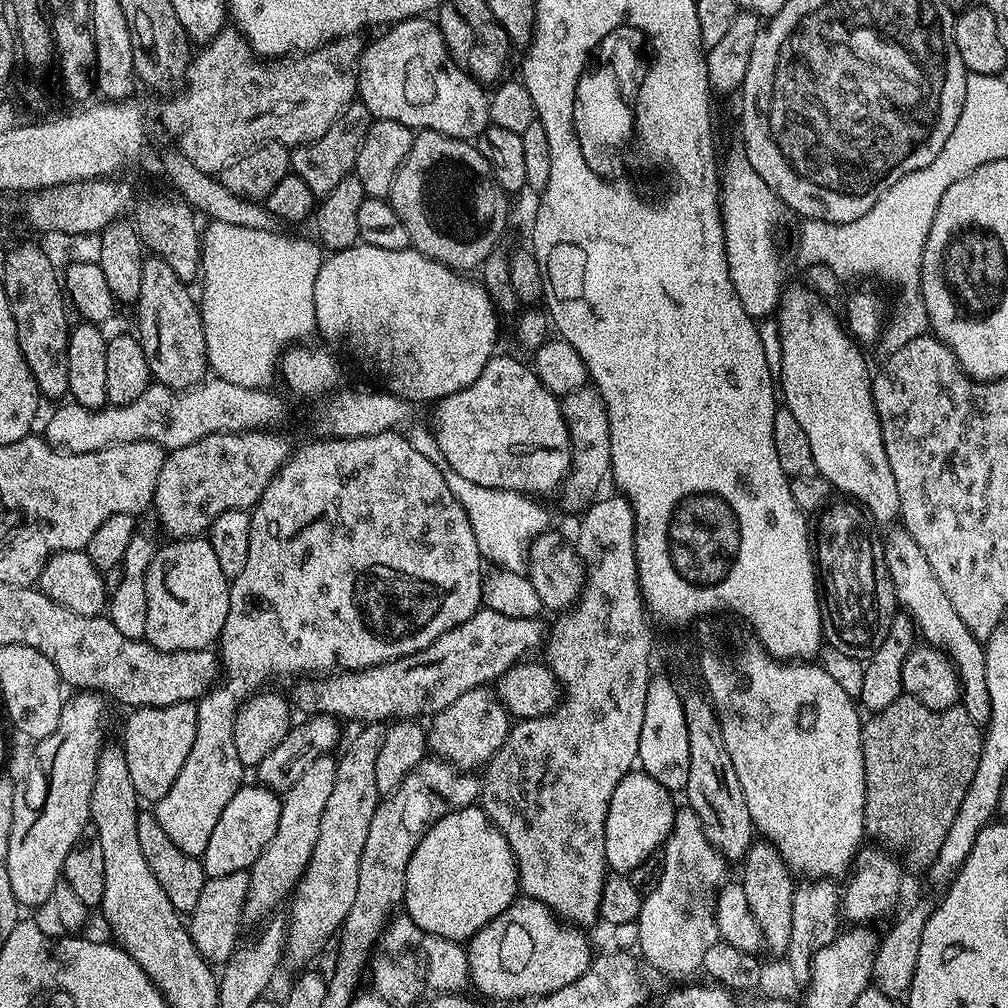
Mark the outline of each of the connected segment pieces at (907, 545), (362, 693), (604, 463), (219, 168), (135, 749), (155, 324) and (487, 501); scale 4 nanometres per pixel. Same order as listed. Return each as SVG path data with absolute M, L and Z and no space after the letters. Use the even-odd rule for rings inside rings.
M902 526L893 527L892 530L883 549L884 561L896 591L896 603L916 625L925 645L939 648L952 661L956 677L960 679L959 707L970 714L975 724L987 725L991 717L991 700L986 682L985 645L968 629L966 622L958 618L954 606L950 606L950 598L946 598L946 590L942 590L938 578L934 578L934 570L930 570L926 554L918 550L918 542L914 542L914 538Z
M481 607L466 622L462 622L442 638L435 640L420 652L379 664L373 668L362 668L358 672L342 672L325 675L323 678L304 678L293 690L290 700L304 714L323 714L344 720L360 720L364 724L392 722L397 718L431 718L437 712L446 710L450 702L458 702L466 690L474 690L491 685L504 676L515 664L525 659L527 652L541 647L546 640L546 624L536 616L507 616L498 614L498 610Z
M585 386L563 397L560 405L564 420L568 424L568 438L572 442L572 466L568 479L562 485L558 499L568 512L579 513L597 499L600 483L610 476L610 426L604 399L595 387Z
M228 26L213 36L211 40L203 45L204 48L195 53L191 59L191 64L188 68L187 83L183 91L177 95L173 95L168 105L161 110L160 116L164 119L164 128L170 135L176 139L179 155L184 156L194 166L198 166L198 170L209 174L219 174L224 171L226 165L232 163L240 156L244 156L247 152L251 152L253 148L260 147L261 144L273 143L283 144L285 146L295 146L298 144L307 144L309 140L316 140L322 134L326 134L326 130L330 130L330 126L339 116L347 110L348 105L357 99L356 91L356 69L360 63L360 53L362 51L361 41L356 41L355 35L337 36L336 39L330 41L329 44L324 44L321 48L316 48L314 51L307 54L297 55L295 58L261 58L252 51L247 40L244 39L242 33L236 31L235 27Z
M187 700L174 706L137 708L131 715L124 724L122 741L126 766L130 766L136 795L141 801L155 802L174 786L174 778L178 778L182 766L186 766L186 758L190 758L190 746L194 746L196 737L196 704Z
M147 257L136 309L138 309L137 339L146 354L153 379L167 388L184 391L201 383L208 374L205 328L199 305L191 296L185 281L160 257Z
M451 470L445 471L444 477L450 486L450 490L458 498L458 502L464 507L470 518L470 526L474 530L474 542L478 542L481 557L487 563L489 560L492 566L497 569L505 572L523 573L528 562L528 550L532 547L533 538L549 531L550 528L548 512L540 505L543 503L539 499L522 492L511 492L510 490L491 488L490 486L478 486L478 482L466 482L466 478L462 478L462 474Z

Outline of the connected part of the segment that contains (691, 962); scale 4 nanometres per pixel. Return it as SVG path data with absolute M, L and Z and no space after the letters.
M691 810L677 811L672 831L662 845L662 855L662 878L658 878L658 886L654 886L654 890L644 896L640 917L635 923L638 926L638 952L664 976L692 976L703 969L706 950L710 950L710 946L714 946L720 939L720 931L716 925L716 893L726 883L724 871L730 864L707 840L702 822Z

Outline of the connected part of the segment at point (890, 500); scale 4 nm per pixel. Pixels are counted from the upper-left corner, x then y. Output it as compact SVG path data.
M800 284L783 289L778 305L778 323L782 342L778 392L783 407L788 408L802 425L814 454L816 471L832 483L837 493L845 492L848 498L863 506L877 525L891 525L891 520L895 521L900 514L898 486L894 482L894 470L890 470L890 458L886 458L886 446L882 442L882 430L872 397L870 368L868 372L868 364L860 353L861 345L852 339L841 317L839 320L832 313L831 306L818 293Z

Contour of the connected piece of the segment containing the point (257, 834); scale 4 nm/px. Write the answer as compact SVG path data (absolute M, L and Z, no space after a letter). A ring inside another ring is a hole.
M256 782L245 783L226 802L226 810L222 810L222 818L218 818L218 826L214 826L214 834L210 834L210 843L202 857L205 877L225 876L235 872L248 872L252 863L266 850L270 838L274 838L274 830L278 830L281 797L271 788Z

